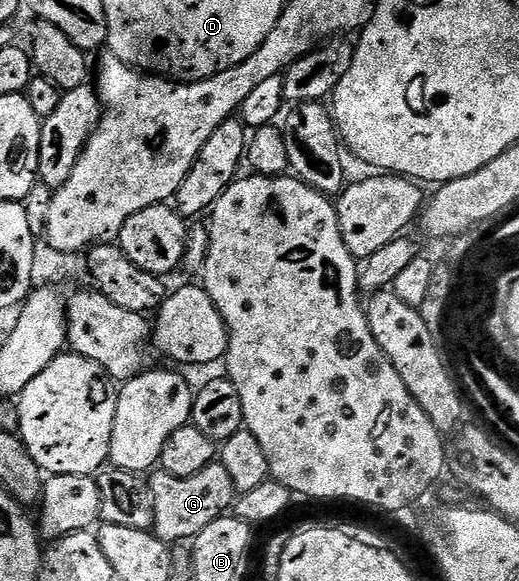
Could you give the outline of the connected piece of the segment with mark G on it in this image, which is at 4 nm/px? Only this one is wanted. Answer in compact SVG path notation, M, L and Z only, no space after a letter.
M221 461L210 463L192 477L172 477L172 473L155 470L149 476L148 486L154 508L154 536L171 545L182 545L185 539L193 541L212 521L227 514L236 502L232 473L224 469Z

